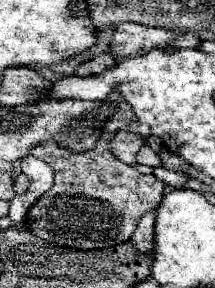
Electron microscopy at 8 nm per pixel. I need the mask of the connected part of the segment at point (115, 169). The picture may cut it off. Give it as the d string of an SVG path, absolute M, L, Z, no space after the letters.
M120 101L116 103L116 113L108 119L108 127L102 131L96 149L86 153L72 153L60 147L54 139L32 147L30 155L44 159L54 169L54 187L44 193L26 215L26 225L36 237L50 243L58 241L58 245L72 249L112 247L128 241L136 231L140 217L160 205L164 197L164 183L154 175L138 173L134 167L118 161L108 151L108 143L120 127L134 129L144 137L150 135L148 125L136 119L132 107L126 101Z

